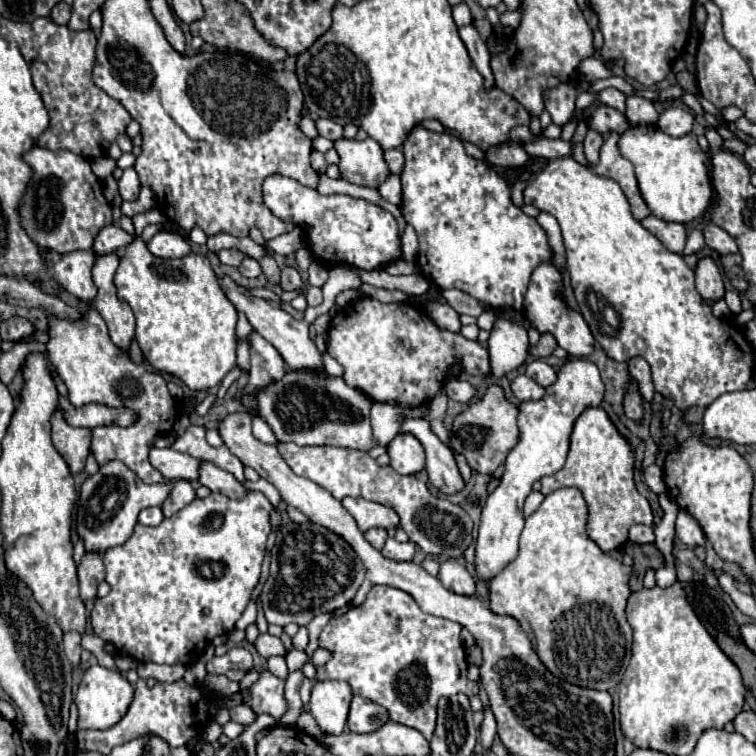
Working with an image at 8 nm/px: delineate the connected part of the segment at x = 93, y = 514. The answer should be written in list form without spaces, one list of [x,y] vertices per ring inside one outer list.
[[[111,461],[99,467],[95,475],[89,475],[85,479],[79,493],[75,523],[79,537],[83,537],[85,541],[85,549],[103,553],[109,547],[123,545],[133,535],[139,511],[149,505],[161,505],[163,499],[167,499],[167,495],[171,493],[171,483],[173,481],[147,485],[129,467],[125,467],[119,461]]]

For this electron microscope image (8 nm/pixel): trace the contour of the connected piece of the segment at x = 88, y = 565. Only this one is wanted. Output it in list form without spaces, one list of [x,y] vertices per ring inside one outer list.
[[[85,553],[79,563],[77,575],[79,575],[81,599],[83,601],[93,599],[97,595],[99,583],[105,581],[105,565],[103,565],[101,555],[99,553]]]

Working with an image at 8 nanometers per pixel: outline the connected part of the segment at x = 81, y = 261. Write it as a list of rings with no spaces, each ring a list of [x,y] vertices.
[[[71,251],[67,255],[61,255],[61,259],[53,265],[53,277],[77,299],[93,301],[93,297],[97,295],[97,289],[91,279],[93,263],[93,251]]]

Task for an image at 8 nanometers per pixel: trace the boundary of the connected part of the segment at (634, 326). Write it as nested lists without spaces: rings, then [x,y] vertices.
[[[573,157],[547,159],[545,167],[525,187],[523,199],[527,205],[533,203],[539,211],[547,211],[557,219],[567,249],[567,271],[579,313],[611,359],[629,361],[631,357],[643,357],[651,365],[655,391],[673,399],[683,411],[693,405],[707,407],[719,395],[747,387],[755,369],[751,343],[747,343],[735,325],[713,317],[707,301],[695,291],[693,271],[683,257],[667,251],[659,239],[633,219],[629,203],[613,179],[597,175]]]

